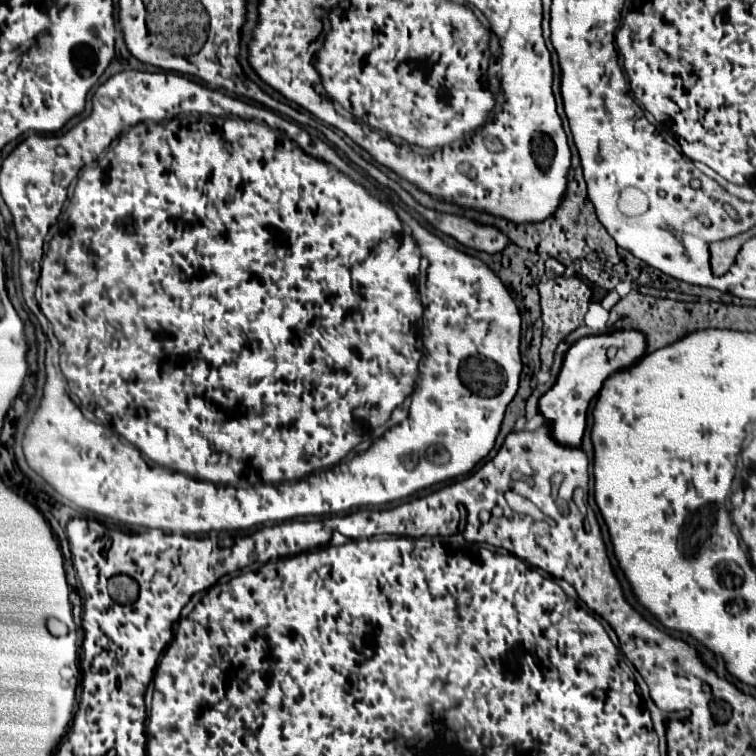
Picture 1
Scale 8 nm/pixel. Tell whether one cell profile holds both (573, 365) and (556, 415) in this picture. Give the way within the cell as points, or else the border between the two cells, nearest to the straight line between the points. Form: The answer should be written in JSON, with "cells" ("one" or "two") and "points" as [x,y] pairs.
{"cells":"one","points":[[555,400]]}

